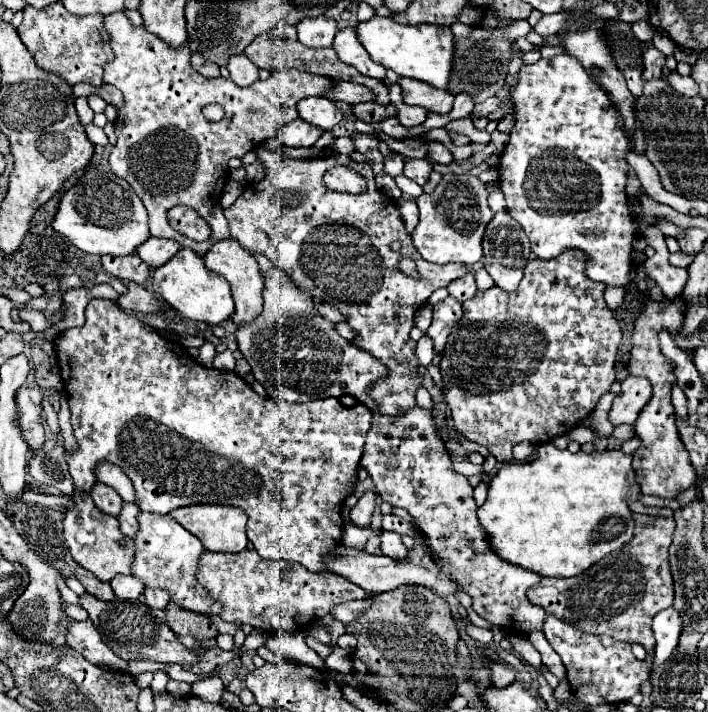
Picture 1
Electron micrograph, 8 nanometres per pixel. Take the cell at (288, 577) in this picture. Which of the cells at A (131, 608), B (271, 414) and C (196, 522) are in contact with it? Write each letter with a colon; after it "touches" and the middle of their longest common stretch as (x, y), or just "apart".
A: apart
B: touches (288, 561)
C: touches (226, 552)

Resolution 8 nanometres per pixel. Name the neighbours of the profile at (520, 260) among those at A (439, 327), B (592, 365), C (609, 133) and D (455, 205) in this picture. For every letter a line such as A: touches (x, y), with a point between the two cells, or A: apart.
A: apart
B: touches (519, 281)
C: touches (529, 244)
D: touches (483, 235)

